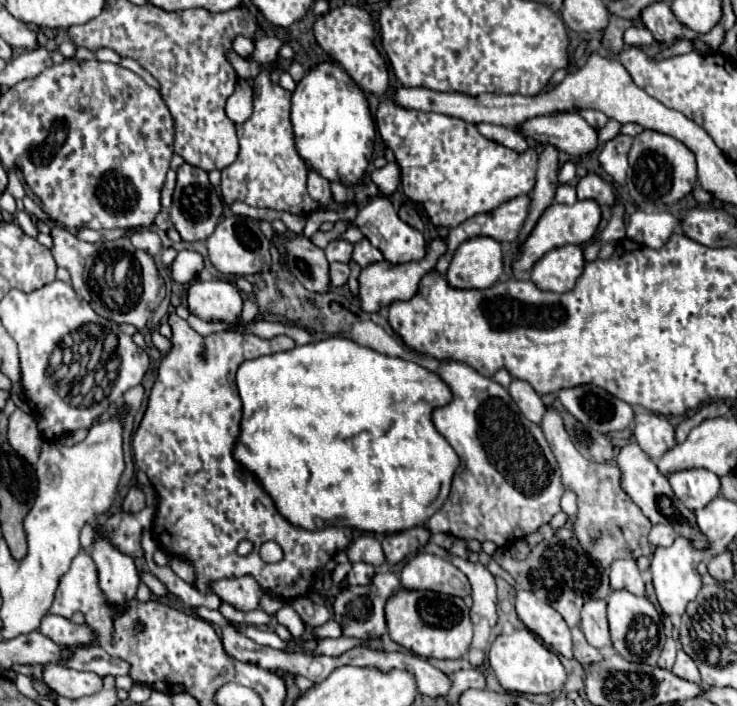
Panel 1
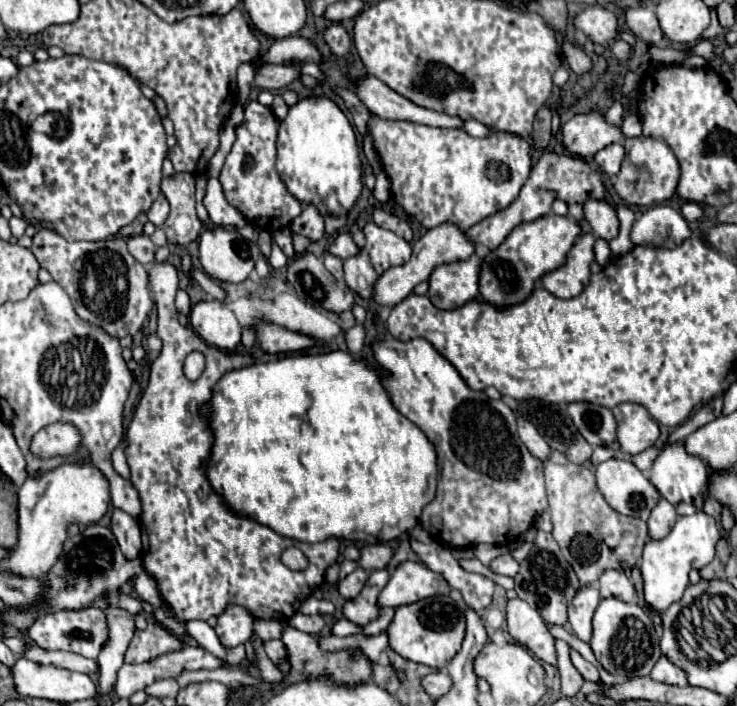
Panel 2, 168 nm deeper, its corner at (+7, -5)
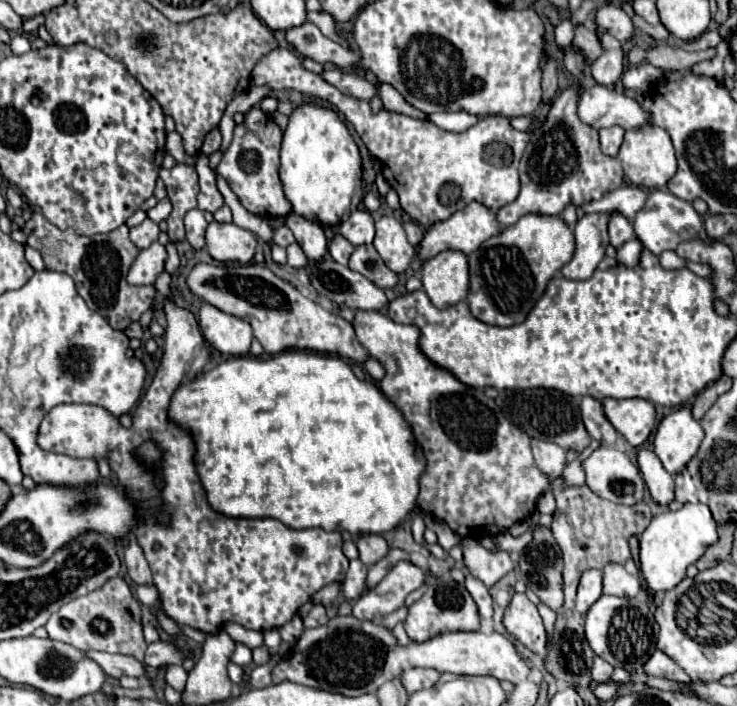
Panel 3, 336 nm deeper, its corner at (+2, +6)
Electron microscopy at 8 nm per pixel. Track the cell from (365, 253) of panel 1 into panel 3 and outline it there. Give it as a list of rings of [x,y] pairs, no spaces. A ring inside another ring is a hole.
[[[360,245],[354,249],[354,253],[350,255],[350,265],[348,265],[352,271],[358,271],[362,273],[364,277],[368,277],[374,285],[378,285],[380,289],[386,289],[386,287],[394,287],[398,277],[394,271],[390,271],[384,261],[380,259],[380,255],[366,247],[366,245]]]

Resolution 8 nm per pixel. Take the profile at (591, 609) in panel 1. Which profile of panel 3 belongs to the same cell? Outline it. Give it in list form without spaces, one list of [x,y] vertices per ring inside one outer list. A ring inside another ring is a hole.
[[[590,569],[580,579],[578,595],[576,595],[576,609],[582,615],[586,615],[588,609],[600,599],[600,595],[602,595],[602,571]]]

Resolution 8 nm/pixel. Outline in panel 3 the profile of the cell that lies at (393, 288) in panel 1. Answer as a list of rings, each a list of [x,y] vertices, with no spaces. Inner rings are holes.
[[[472,201],[468,203],[464,209],[456,211],[454,215],[450,215],[448,219],[444,221],[436,221],[426,233],[424,233],[424,239],[418,243],[416,247],[416,253],[418,257],[422,259],[422,263],[426,263],[428,259],[436,257],[440,251],[448,251],[448,249],[456,249],[456,251],[462,251],[466,255],[474,253],[486,239],[494,237],[498,233],[498,221],[494,217],[494,211],[490,211],[488,207]]]

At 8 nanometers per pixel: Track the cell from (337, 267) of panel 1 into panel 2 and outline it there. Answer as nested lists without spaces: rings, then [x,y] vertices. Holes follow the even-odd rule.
[[[325,252],[323,264],[325,264],[325,268],[327,268],[337,280],[343,280],[343,260],[341,260],[341,258],[337,258],[337,256]]]

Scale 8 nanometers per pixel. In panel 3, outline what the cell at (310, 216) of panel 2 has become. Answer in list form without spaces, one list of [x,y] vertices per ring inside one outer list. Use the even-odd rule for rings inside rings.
[[[290,213],[286,217],[286,225],[292,229],[296,241],[302,245],[302,249],[310,261],[318,261],[326,255],[328,245],[326,245],[326,235],[324,235],[324,229],[320,223],[304,219],[296,213]]]

